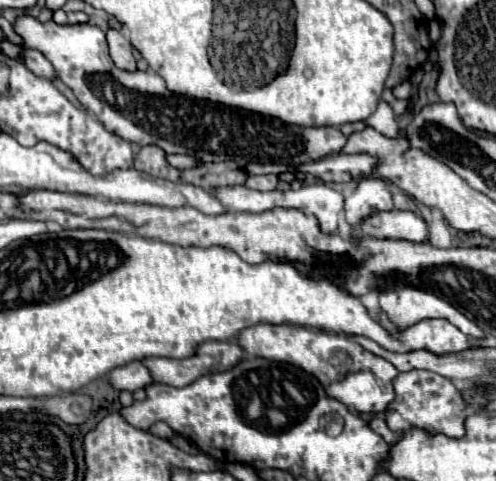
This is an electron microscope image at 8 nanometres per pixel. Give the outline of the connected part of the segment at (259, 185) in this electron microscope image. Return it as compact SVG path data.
M258 175L258 177L248 177L246 187L258 189L258 191L272 191L278 185L278 175Z

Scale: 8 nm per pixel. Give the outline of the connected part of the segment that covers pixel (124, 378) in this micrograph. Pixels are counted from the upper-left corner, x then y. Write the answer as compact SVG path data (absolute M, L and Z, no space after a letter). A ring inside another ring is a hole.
M130 361L126 365L114 367L108 373L108 381L118 391L122 391L122 389L134 391L134 389L140 389L140 387L146 387L148 383L152 383L148 369L140 361Z

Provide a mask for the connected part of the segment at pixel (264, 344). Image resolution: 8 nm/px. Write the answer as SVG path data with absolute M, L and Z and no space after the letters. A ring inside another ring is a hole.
M252 325L242 329L236 337L236 345L254 357L264 357L272 361L284 361L290 365L302 367L306 373L320 379L326 393L346 407L356 409L358 413L384 415L388 405L394 401L392 381L398 377L398 371L392 363L382 357L372 355L362 349L358 343L344 335L312 331L298 325Z

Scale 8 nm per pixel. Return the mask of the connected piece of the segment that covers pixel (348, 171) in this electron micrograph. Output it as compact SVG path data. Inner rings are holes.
M328 155L324 159L306 163L302 169L314 177L320 177L324 183L342 183L374 173L374 157L370 155Z

